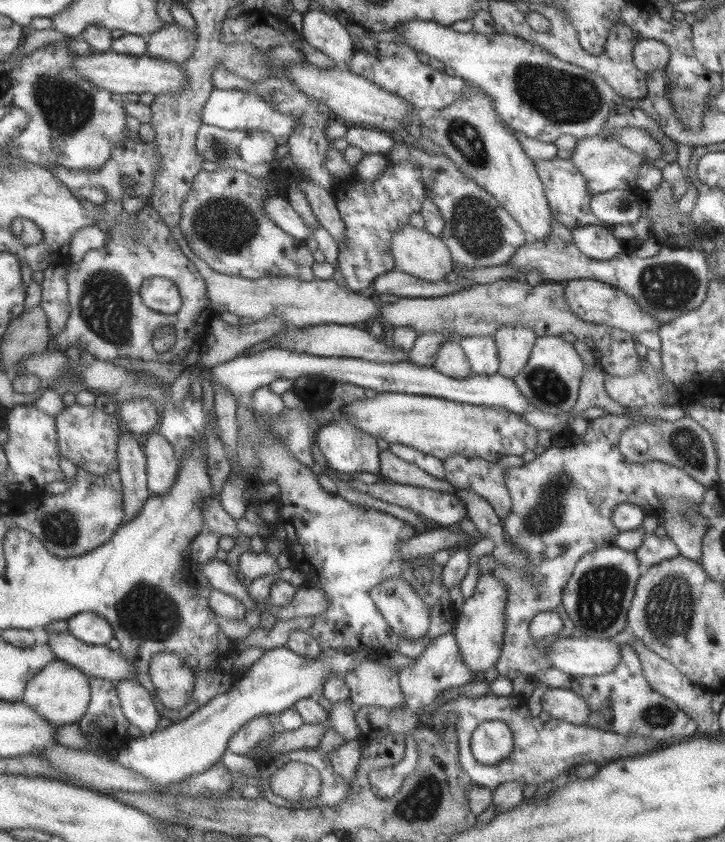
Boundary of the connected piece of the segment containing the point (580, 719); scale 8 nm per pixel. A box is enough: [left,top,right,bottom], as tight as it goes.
[540,688,589,724]

